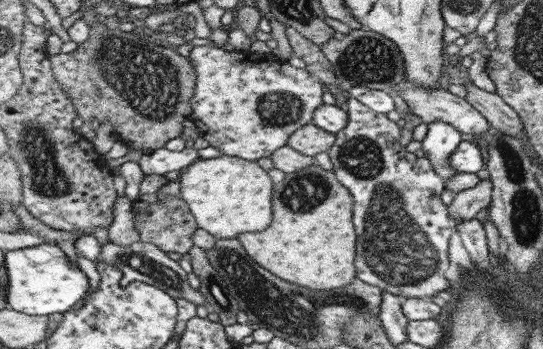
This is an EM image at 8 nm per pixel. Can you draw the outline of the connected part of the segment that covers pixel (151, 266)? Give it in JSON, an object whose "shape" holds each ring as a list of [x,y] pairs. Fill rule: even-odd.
{"shape":[[[137,240],[135,243],[130,243],[126,246],[120,246],[113,242],[107,242],[100,245],[99,253],[97,254],[95,264],[106,263],[115,269],[118,269],[123,279],[127,281],[139,281],[141,283],[147,283],[150,286],[161,288],[167,295],[170,295],[173,299],[182,297],[197,305],[206,305],[204,297],[198,292],[197,289],[191,289],[187,283],[186,274],[176,261],[167,258],[165,252],[162,252],[150,243],[143,243]]]}

